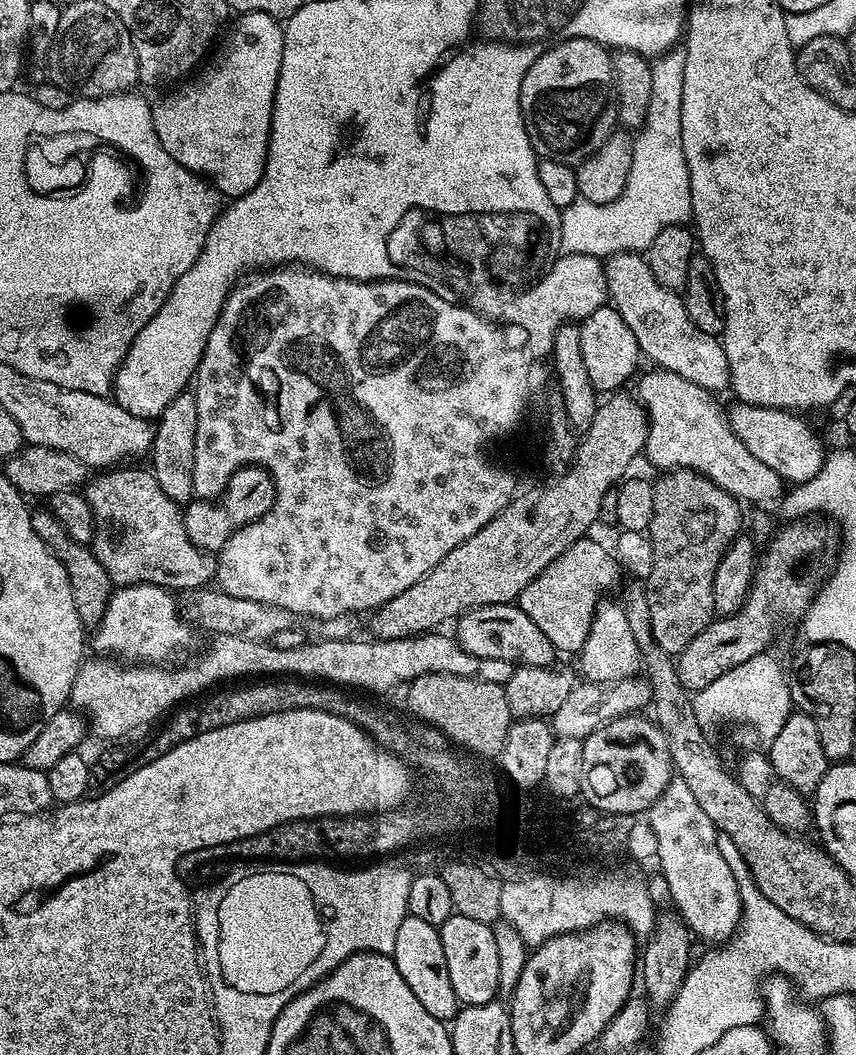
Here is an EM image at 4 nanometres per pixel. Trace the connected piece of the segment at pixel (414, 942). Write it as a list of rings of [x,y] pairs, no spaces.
[[[405,916],[402,926],[398,926],[391,957],[398,966],[398,974],[406,978],[406,986],[414,990],[414,998],[418,998],[434,1018],[450,1022],[456,1017],[462,1005],[454,994],[454,986],[450,986],[450,974],[446,974],[446,954],[442,954],[442,938],[437,925],[422,922],[422,918]]]

